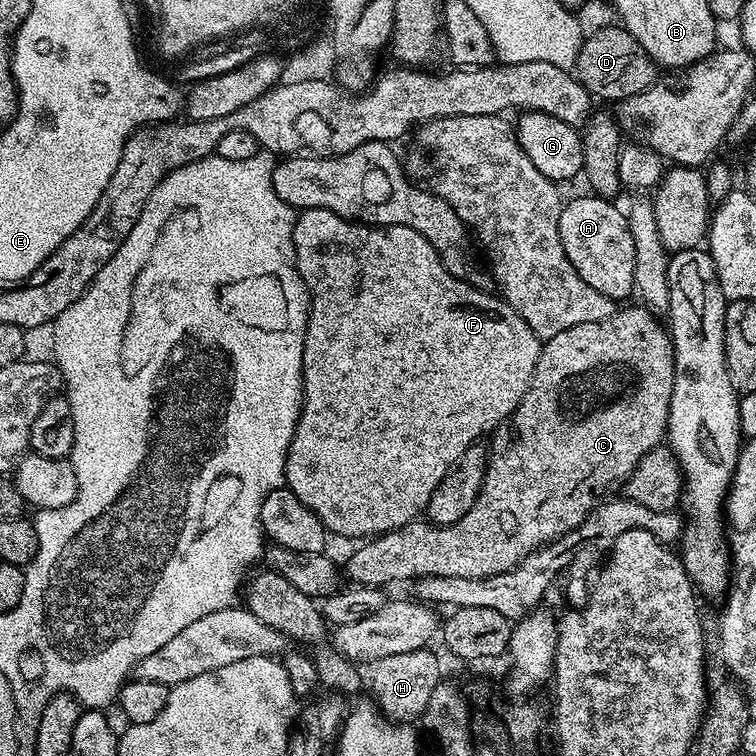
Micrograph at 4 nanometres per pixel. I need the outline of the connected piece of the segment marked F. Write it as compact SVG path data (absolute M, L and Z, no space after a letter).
M305 208L294 222L292 241L296 269L308 291L308 325L302 350L304 405L300 408L294 438L290 442L284 482L291 492L298 494L298 502L306 505L331 535L333 532L336 536L375 538L417 519L427 509L430 494L438 490L442 478L446 478L449 470L460 463L464 451L495 432L518 406L518 402L522 402L522 394L526 394L530 378L538 366L542 341L499 295L491 296L491 291L476 288L450 274L434 246L430 246L430 242L426 242L418 230L405 224L369 226L342 218L330 210Z

